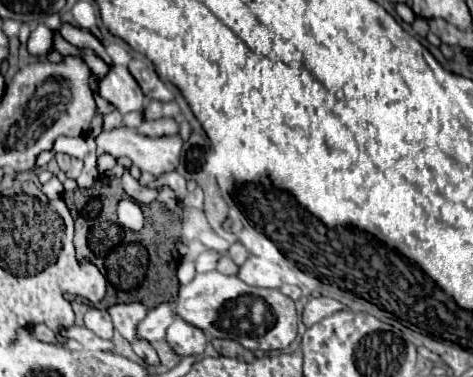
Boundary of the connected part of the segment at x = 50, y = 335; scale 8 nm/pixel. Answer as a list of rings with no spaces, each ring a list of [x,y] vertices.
[[[32,324],[28,326],[30,334],[36,338],[36,340],[42,340],[42,342],[56,342],[56,334],[46,326],[46,324]]]

